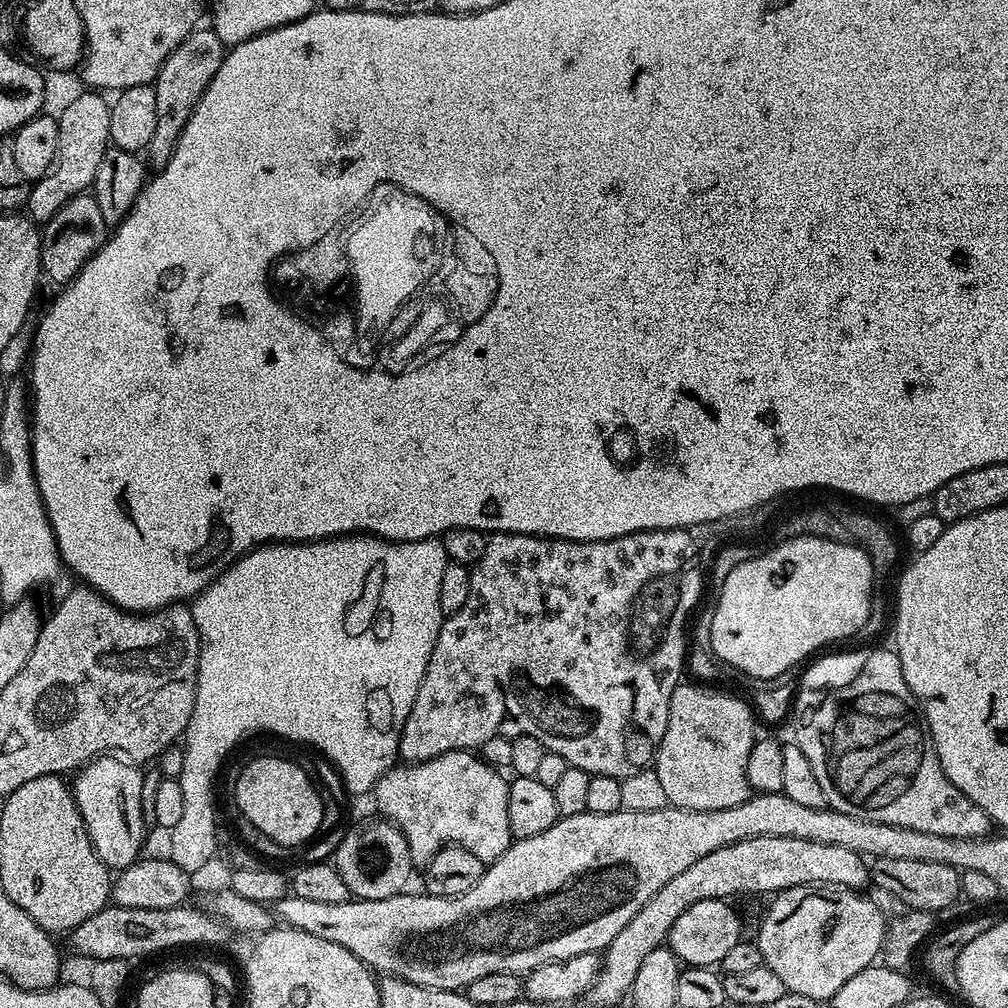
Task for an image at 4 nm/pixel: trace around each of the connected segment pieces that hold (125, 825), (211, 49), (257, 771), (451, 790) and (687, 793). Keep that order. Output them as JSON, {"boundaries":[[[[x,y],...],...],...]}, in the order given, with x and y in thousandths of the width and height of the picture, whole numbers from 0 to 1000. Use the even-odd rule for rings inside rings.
{"boundaries":[[[[115,748],[96,750],[74,767],[69,781],[77,804],[83,813],[91,842],[99,848],[108,863],[127,861],[140,852],[145,816],[141,806],[143,766],[134,757]]],[[[198,26],[172,50],[169,58],[165,58],[165,62],[159,66],[159,72],[153,80],[157,122],[153,125],[153,137],[149,137],[145,148],[146,162],[150,166],[152,163],[152,168],[161,168],[165,161],[169,161],[188,113],[201,97],[212,73],[216,73],[216,65],[220,65],[223,55],[224,45],[218,41],[216,34],[209,27]]],[[[258,750],[238,766],[234,774],[234,802],[264,831],[272,831],[283,843],[302,837],[317,825],[319,792],[310,779],[310,771],[290,754],[278,750]]],[[[467,745],[443,746],[418,758],[390,760],[373,777],[371,791],[373,790],[373,802],[377,805],[374,807],[391,817],[401,828],[403,839],[407,839],[410,858],[424,858],[425,854],[431,851],[433,844],[443,837],[458,839],[466,843],[466,847],[474,847],[474,851],[487,855],[502,847],[502,843],[510,836],[504,811],[505,775],[496,770],[499,769],[493,763]]],[[[686,678],[672,679],[669,688],[665,688],[663,715],[657,728],[657,736],[651,742],[649,765],[653,768],[653,776],[657,776],[657,784],[666,801],[681,804],[720,804],[724,800],[740,796],[744,789],[740,756],[752,733],[748,703],[741,693],[733,694],[732,691],[721,690],[718,687],[705,687],[702,684],[705,682]]]]}

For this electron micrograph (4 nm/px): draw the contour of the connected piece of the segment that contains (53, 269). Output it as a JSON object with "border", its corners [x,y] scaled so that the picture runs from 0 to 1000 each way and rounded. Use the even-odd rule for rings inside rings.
{"border":[[[80,192],[69,196],[54,216],[50,216],[43,223],[40,235],[40,265],[43,273],[48,274],[56,281],[63,284],[75,277],[81,264],[87,259],[109,233],[109,223],[101,216],[101,208],[97,208],[94,193]]]}

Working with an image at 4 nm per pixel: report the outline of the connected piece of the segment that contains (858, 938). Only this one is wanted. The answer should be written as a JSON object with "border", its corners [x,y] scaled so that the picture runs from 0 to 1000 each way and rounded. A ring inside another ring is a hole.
{"border":[[[797,877],[765,890],[766,898],[754,917],[754,929],[751,928],[749,934],[756,942],[758,957],[776,970],[779,981],[785,987],[824,993],[825,988],[831,986],[831,981],[851,966],[851,962],[859,962],[870,955],[877,937],[879,912],[872,899],[857,887],[844,881]]]}

